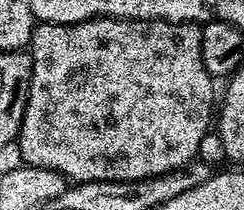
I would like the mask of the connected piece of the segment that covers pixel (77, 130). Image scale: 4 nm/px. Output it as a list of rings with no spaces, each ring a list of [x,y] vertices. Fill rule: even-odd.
[[[87,18],[84,22],[40,22],[32,31],[30,43],[32,79],[18,139],[21,159],[29,166],[62,173],[72,184],[88,181],[144,181],[183,169],[200,153],[202,136],[209,134],[214,122],[214,103],[218,98],[217,91],[216,94],[212,91],[214,79],[206,72],[206,64],[202,64],[200,31],[201,27],[194,22],[165,22],[143,18]]]

